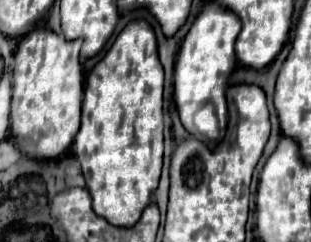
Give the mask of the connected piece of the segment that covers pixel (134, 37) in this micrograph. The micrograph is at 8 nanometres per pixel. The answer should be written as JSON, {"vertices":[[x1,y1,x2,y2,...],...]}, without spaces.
{"vertices":[[145,20,127,24,105,58,91,70,85,84,83,118,73,142,73,154,81,164,95,214,113,226,135,226,159,186,163,166,163,66,157,56,153,28]]}

